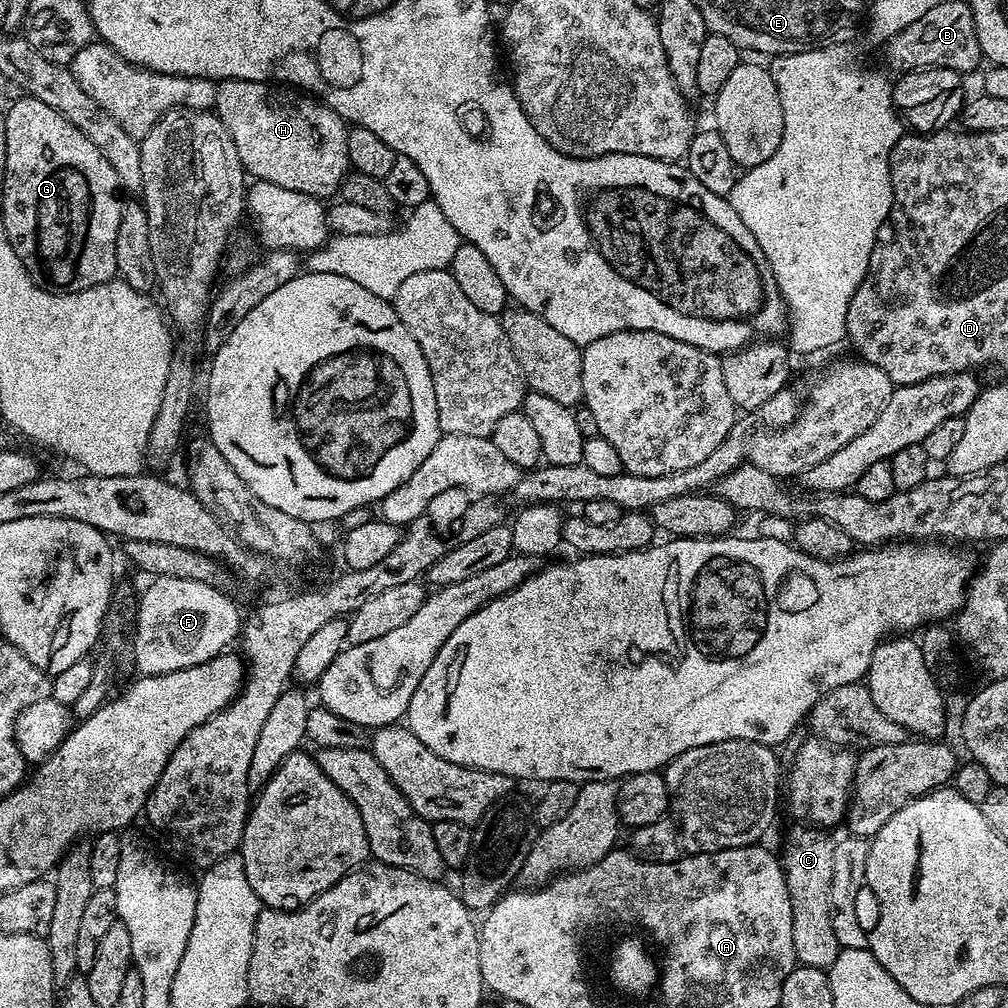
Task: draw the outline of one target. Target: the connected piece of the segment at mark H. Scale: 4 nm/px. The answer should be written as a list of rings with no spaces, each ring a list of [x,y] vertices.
[[[221,80],[216,86],[214,111],[222,126],[226,126],[230,138],[234,138],[234,150],[238,150],[238,158],[249,177],[317,198],[335,197],[339,193],[340,183],[350,171],[346,154],[349,125],[315,96],[263,80]]]

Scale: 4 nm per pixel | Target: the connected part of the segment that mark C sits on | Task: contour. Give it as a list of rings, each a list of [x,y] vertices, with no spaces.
[[[796,822],[791,826],[793,828],[784,836],[782,867],[792,911],[796,959],[800,964],[827,970],[841,950],[838,938],[834,938],[830,906],[830,882],[834,882],[834,840],[828,837],[831,835],[827,831],[810,824]]]

